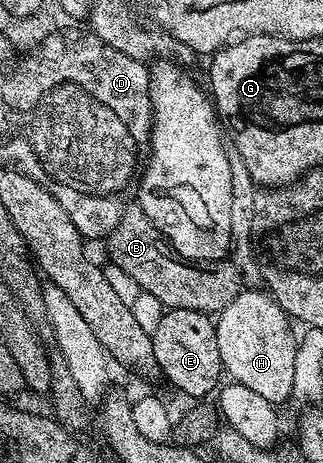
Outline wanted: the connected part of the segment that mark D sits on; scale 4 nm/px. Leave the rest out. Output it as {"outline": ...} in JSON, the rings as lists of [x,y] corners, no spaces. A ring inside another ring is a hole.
{"outline":[[[69,26],[63,30],[51,32],[39,45],[32,51],[25,53],[20,60],[22,61],[22,74],[20,74],[20,82],[22,82],[22,92],[26,96],[38,96],[44,94],[48,88],[52,88],[54,84],[64,84],[66,88],[66,97],[72,97],[72,78],[76,78],[80,82],[82,88],[92,92],[94,101],[100,102],[108,107],[124,123],[136,142],[147,141],[150,137],[150,127],[153,124],[153,112],[151,110],[150,98],[150,71],[149,67],[141,59],[135,56],[124,54],[118,47],[103,42],[95,33],[88,28],[84,30]]]}

